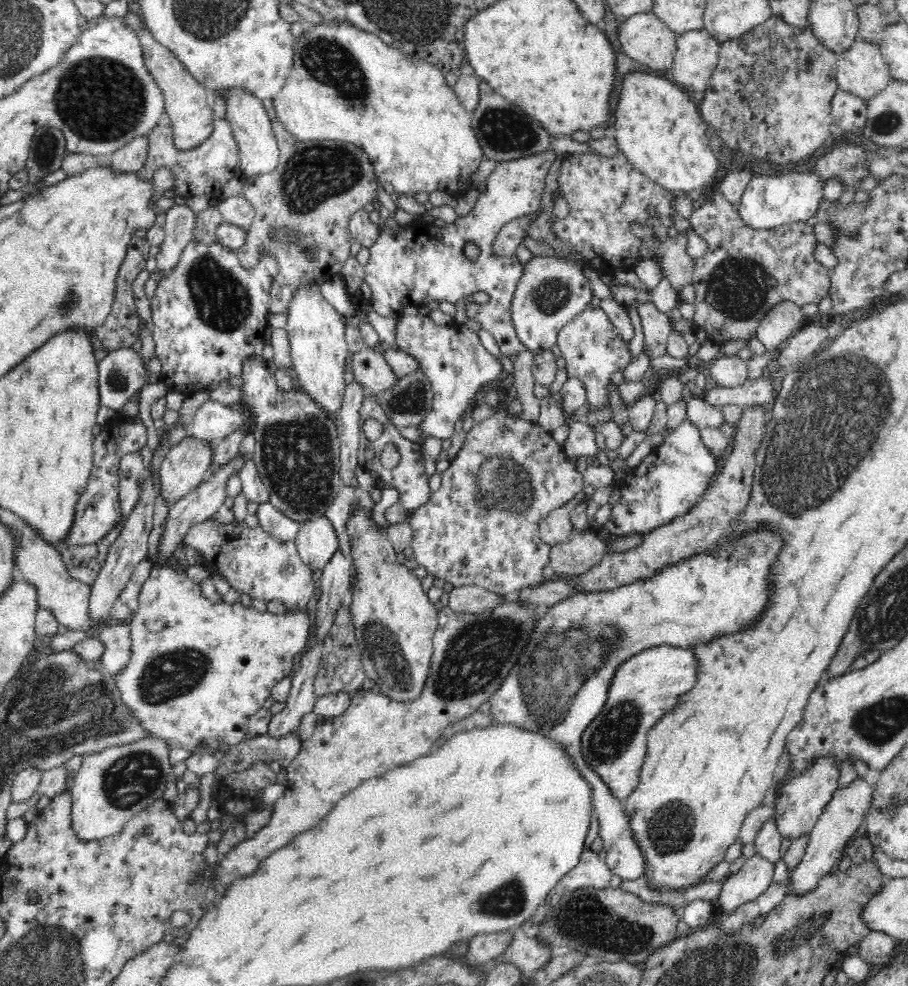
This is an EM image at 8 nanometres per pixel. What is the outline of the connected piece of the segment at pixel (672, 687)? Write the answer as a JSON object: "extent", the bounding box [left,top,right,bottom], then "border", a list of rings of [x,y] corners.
{"extent":[580,645,696,801],"border":[[[660,645],[632,655],[615,668],[603,707],[580,735],[583,760],[591,772],[607,786],[614,798],[623,801],[638,784],[639,770],[646,752],[648,729],[666,709],[673,706],[678,695],[696,684],[695,666],[696,659],[689,648]]]}

